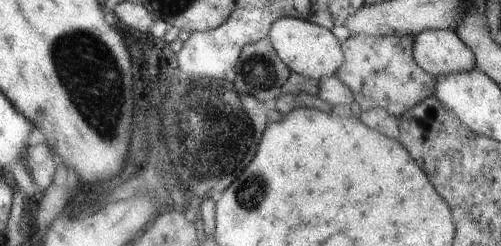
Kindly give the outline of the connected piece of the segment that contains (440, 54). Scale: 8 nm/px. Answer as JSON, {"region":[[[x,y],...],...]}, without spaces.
{"region":[[[423,30],[413,35],[413,59],[432,76],[469,71],[476,67],[473,52],[449,30]]]}

